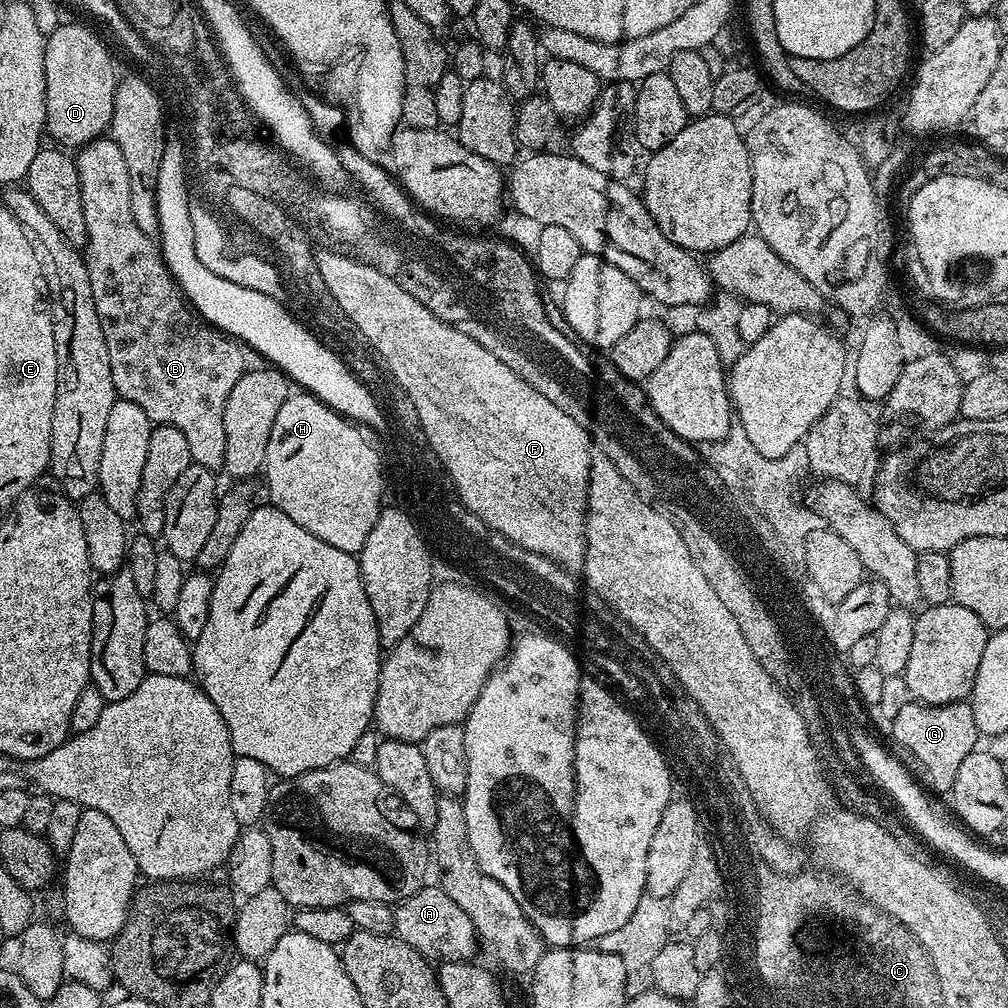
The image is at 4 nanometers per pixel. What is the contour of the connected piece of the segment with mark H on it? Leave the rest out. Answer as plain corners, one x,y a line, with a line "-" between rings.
300,390
289,394
286,402
278,410
278,418
274,418
274,430
270,430
270,442
266,446
266,458
262,469
262,477
268,483
268,496
271,503
286,518
294,518
302,530
310,530
314,538
322,538
322,542
330,542
330,546
338,546
338,550
346,550
359,554
362,546
366,546
364,536
368,536
368,528
372,528
372,520
376,520
376,500
380,500
380,468
376,468
376,456
372,456
370,445
360,436
356,436
357,425
329,408
323,400
317,400
307,391

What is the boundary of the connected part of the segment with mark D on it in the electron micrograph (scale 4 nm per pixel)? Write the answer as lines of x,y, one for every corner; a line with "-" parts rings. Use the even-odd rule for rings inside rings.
64,22
57,23
53,32
47,33
44,41
44,69
46,70
46,118
44,119
46,125
47,135
53,136
55,143
60,146
67,146
72,150
79,150
84,145
91,142
91,140
99,140
109,131
112,115
114,114
114,91
112,91
112,68
109,68
109,63
113,59
113,53
110,48
107,48
90,29
84,24
64,24

